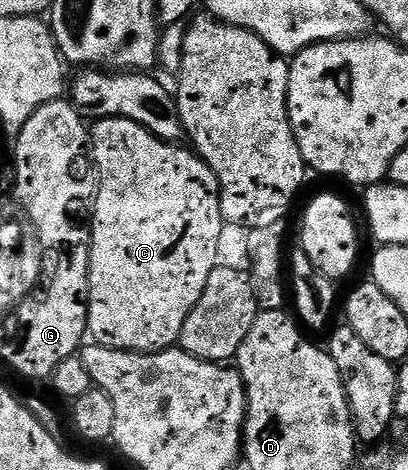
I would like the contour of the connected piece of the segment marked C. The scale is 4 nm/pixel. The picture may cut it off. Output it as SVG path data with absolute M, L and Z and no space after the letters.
M102 117L97 120L98 123L93 124L92 130L88 135L88 154L92 160L93 170L96 172L96 194L92 199L92 211L94 207L94 223L89 224L90 229L90 299L86 303L88 305L88 321L86 322L86 329L89 338L93 340L99 347L107 347L108 349L116 349L117 351L169 351L175 346L180 337L180 329L184 329L184 321L188 321L188 313L192 313L192 309L196 305L196 301L200 301L200 293L204 293L204 285L208 285L208 277L212 273L212 269L219 266L220 259L218 259L218 246L222 243L222 227L224 228L224 220L222 218L222 210L220 209L220 189L218 188L218 179L212 173L212 169L199 159L193 150L187 149L185 151L182 145L175 145L167 143L165 139L156 138L151 131L144 129L140 125L136 125L136 121L131 119L120 119L117 117Z

